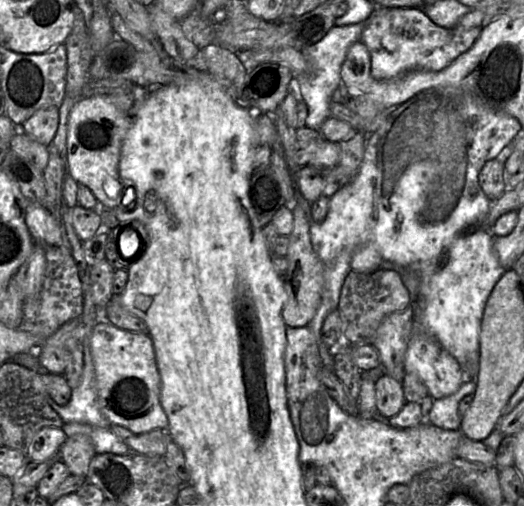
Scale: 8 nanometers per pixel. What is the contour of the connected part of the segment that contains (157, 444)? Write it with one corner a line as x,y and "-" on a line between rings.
111,424
110,430
133,452
151,456
165,454
167,441
170,436
168,427
165,430
161,429
147,433
134,433
125,427

